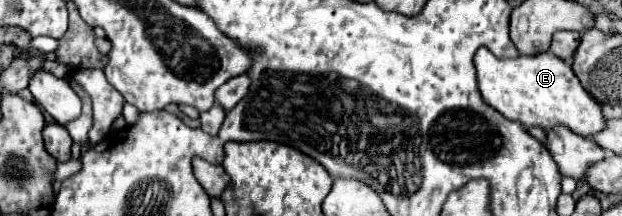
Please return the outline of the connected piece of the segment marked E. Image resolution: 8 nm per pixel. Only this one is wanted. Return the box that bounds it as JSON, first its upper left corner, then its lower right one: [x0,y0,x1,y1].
[475,48,605,136]

